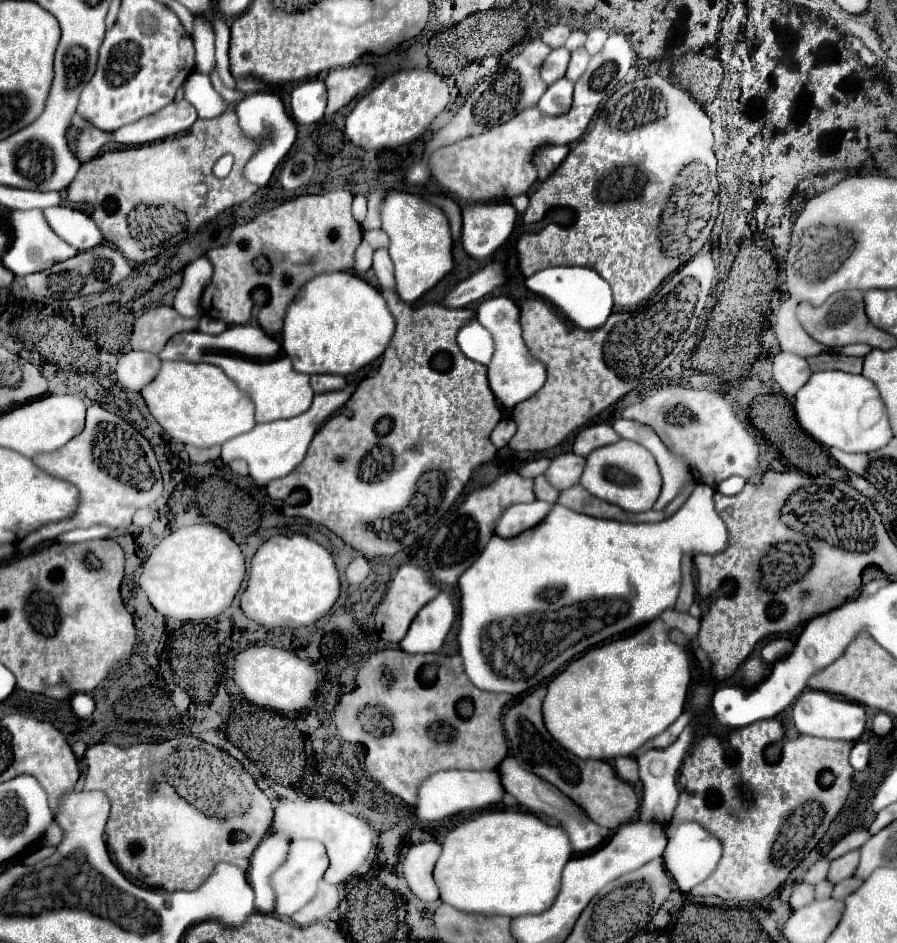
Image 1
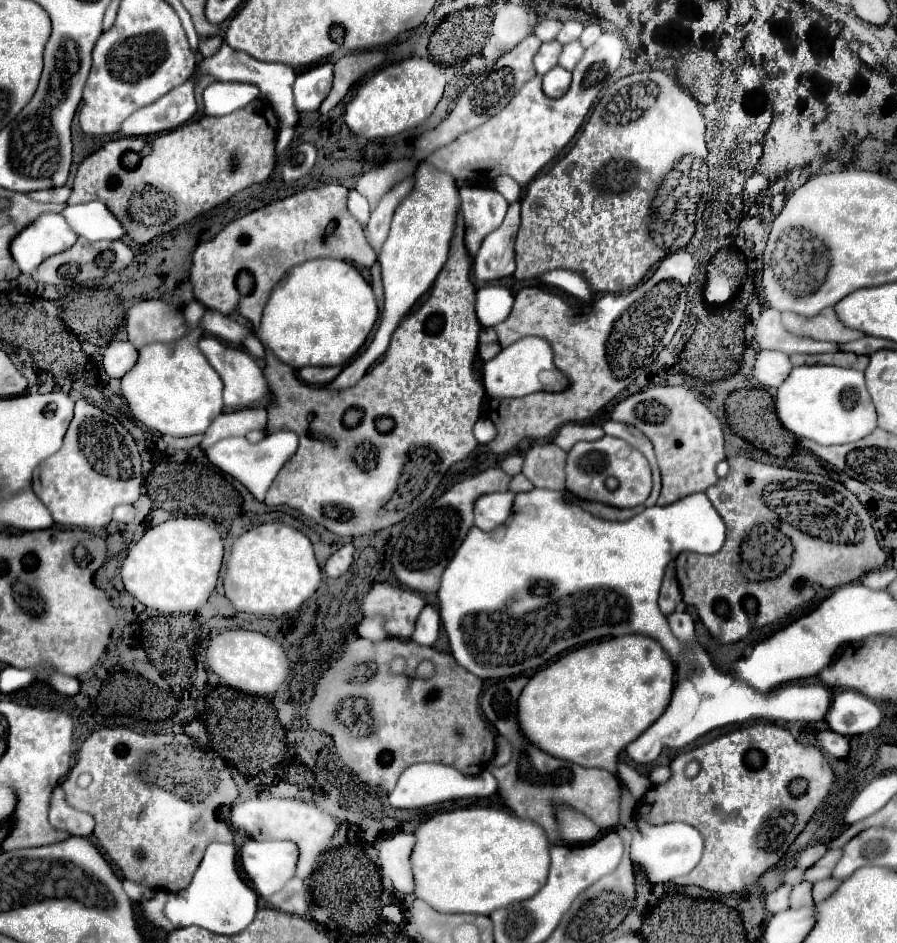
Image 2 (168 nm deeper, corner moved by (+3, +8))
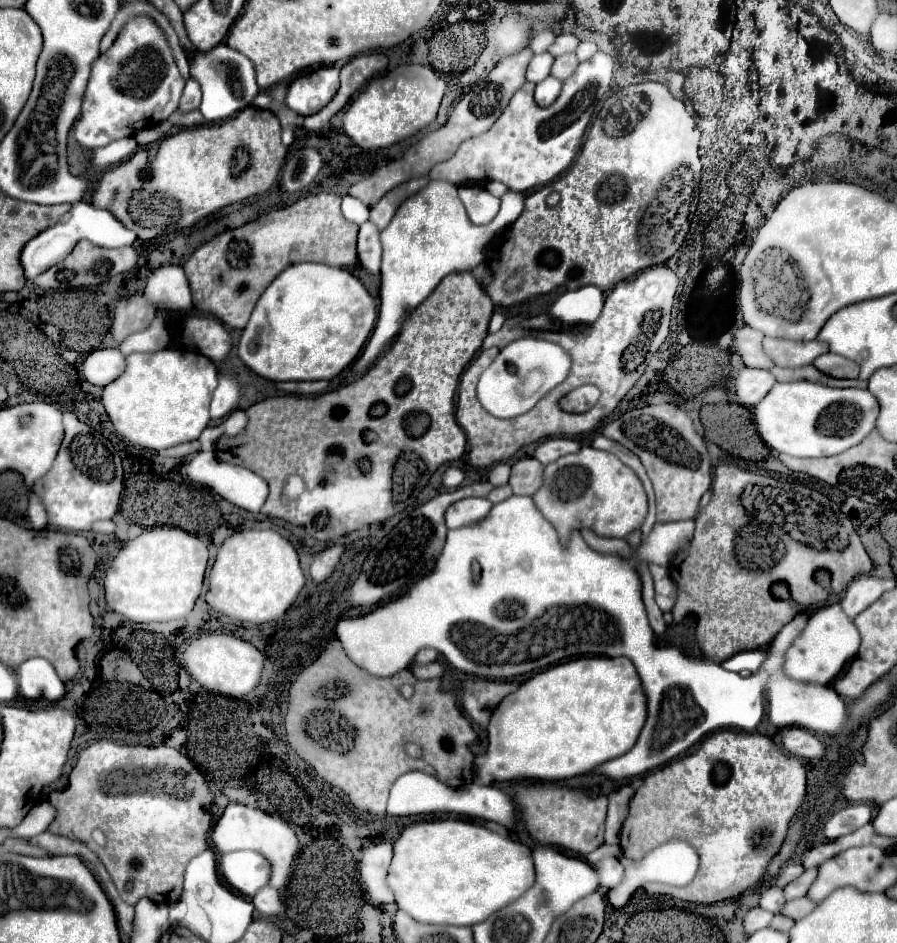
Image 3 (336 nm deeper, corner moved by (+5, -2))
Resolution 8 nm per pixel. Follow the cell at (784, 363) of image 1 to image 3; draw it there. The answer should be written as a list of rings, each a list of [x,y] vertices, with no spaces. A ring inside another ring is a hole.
[[[742,369],[736,379],[736,395],[738,401],[746,407],[760,403],[768,391],[774,387],[776,377],[768,369]]]

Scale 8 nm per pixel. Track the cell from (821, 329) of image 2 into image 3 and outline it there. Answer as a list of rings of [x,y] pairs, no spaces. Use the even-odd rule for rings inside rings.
[[[764,339],[764,351],[774,359],[778,367],[802,367],[810,365],[818,355],[828,351],[828,345],[814,341],[792,341],[792,339]]]

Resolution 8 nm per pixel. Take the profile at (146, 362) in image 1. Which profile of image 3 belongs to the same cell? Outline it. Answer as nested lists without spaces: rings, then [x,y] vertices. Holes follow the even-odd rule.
[[[96,349],[86,357],[82,365],[84,377],[90,383],[102,387],[118,379],[118,375],[122,375],[124,369],[126,369],[126,357],[120,353],[120,349]]]

